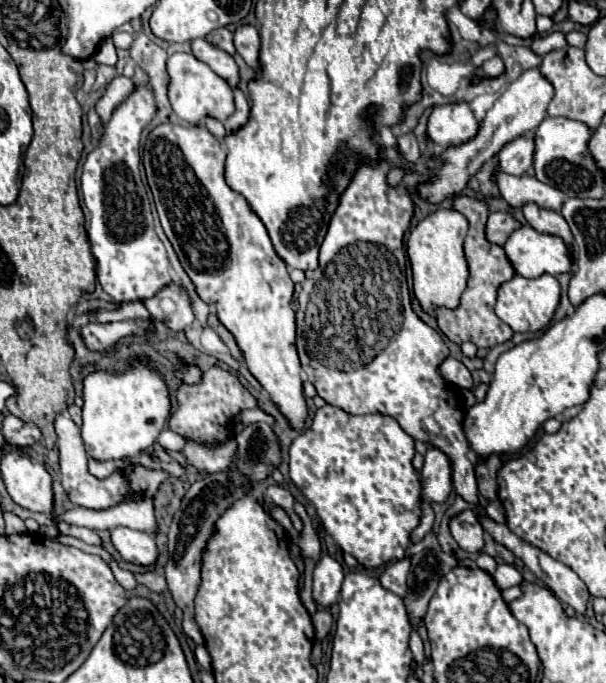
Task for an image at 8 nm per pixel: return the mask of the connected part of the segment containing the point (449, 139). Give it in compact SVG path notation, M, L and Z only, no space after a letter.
M467 102L435 106L427 122L427 136L441 148L467 142L477 130L479 122Z

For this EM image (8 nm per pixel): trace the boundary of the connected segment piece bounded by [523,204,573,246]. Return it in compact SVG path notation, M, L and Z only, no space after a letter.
M525 204L523 214L525 214L529 226L533 226L537 232L559 236L561 240L565 240L565 244L571 246L571 240L573 240L571 228L569 228L569 224L565 222L565 218L559 212L543 210L543 208L535 206L535 204Z

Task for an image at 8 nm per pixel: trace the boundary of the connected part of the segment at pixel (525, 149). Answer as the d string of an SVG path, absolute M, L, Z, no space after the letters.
M521 136L505 144L499 152L499 170L511 176L531 176L533 174L533 138Z

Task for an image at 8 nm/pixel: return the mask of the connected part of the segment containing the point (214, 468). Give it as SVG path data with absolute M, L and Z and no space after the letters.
M229 438L219 446L203 446L197 442L187 442L183 448L187 464L197 470L197 474L213 474L229 468L235 454L235 438Z

